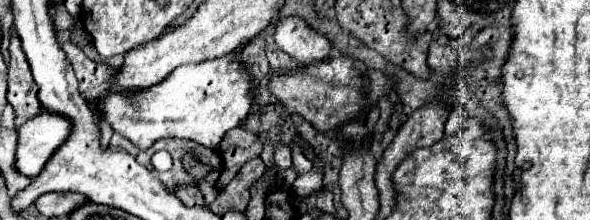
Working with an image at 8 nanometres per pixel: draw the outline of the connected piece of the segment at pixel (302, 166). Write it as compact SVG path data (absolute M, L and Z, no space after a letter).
M289 144L291 146L291 154L293 154L293 168L299 172L299 174L305 174L305 172L309 172L311 170L311 162L303 156L303 152L301 152L301 148L297 146L297 144Z

